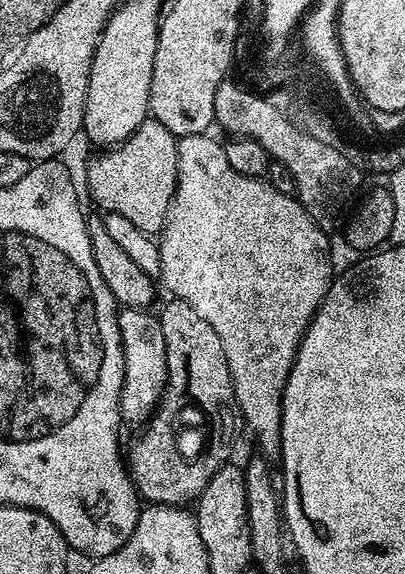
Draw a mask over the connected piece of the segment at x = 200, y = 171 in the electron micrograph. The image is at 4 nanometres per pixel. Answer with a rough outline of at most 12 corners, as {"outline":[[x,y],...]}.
{"outline":[[177,139],[171,295],[214,326],[239,415],[282,394],[332,285],[296,196]]}

